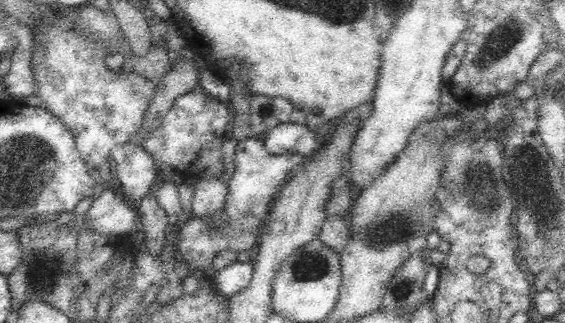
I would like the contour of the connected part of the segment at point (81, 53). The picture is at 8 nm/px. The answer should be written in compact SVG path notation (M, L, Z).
M53 17L53 21L41 21L39 23L39 26L36 30L39 34L41 34L41 43L34 43L34 49L33 49L33 60L35 65L35 77L37 77L37 95L40 97L45 103L45 106L43 106L46 110L49 110L55 117L59 118L64 124L65 127L73 134L73 137L76 141L76 148L79 150L79 155L81 155L81 158L85 160L85 163L89 166L90 169L92 168L100 168L105 167L109 163L109 155L111 153L111 150L115 146L120 146L121 144L127 143L129 141L132 141L133 135L137 133L137 130L140 129L144 115L145 110L147 107L149 107L151 99L153 99L153 94L155 92L156 87L156 81L152 82L149 79L145 79L135 73L132 72L126 72L123 70L119 70L118 72L110 71L105 64L104 58L109 55L109 53L106 53L102 47L98 46L98 43L93 41L92 39L88 38L88 35L80 34L79 36L76 36L77 31L73 31L72 27L71 29L58 29L58 27L55 27L55 22L57 22L57 19Z

